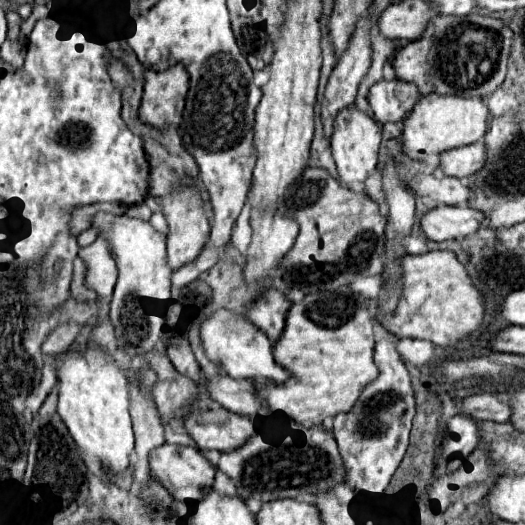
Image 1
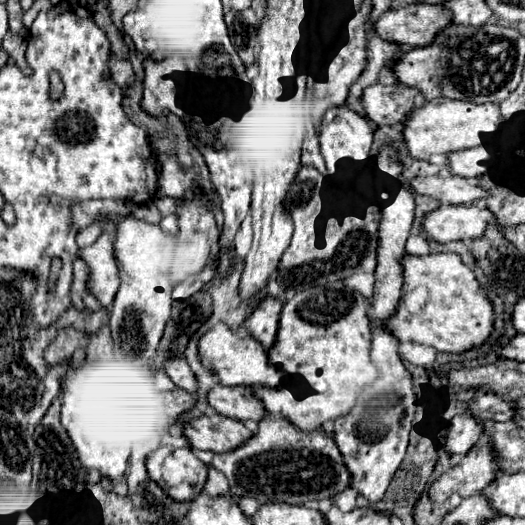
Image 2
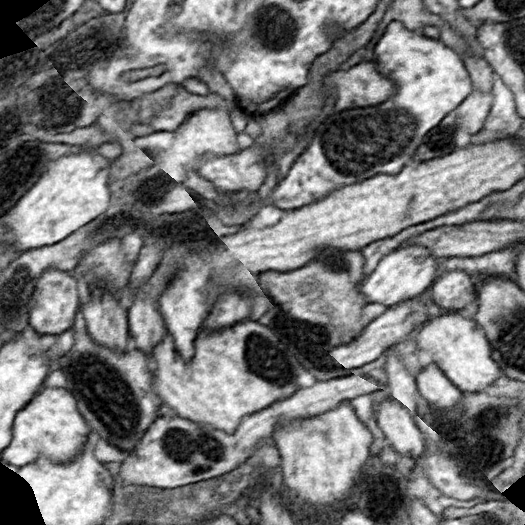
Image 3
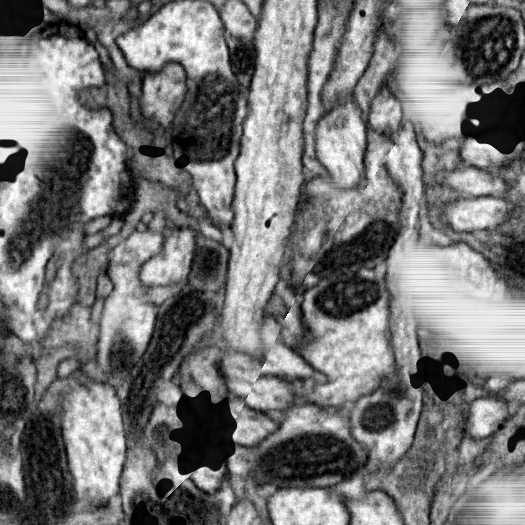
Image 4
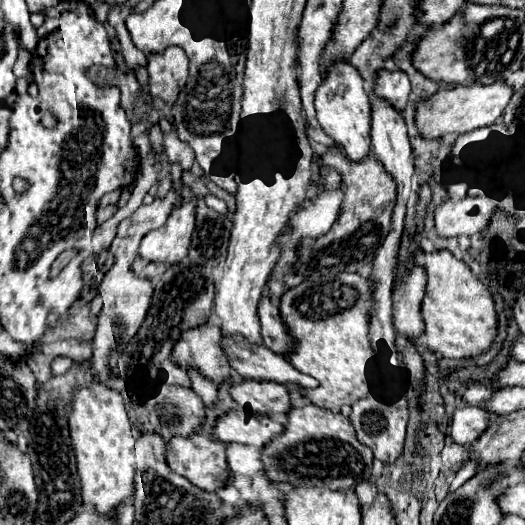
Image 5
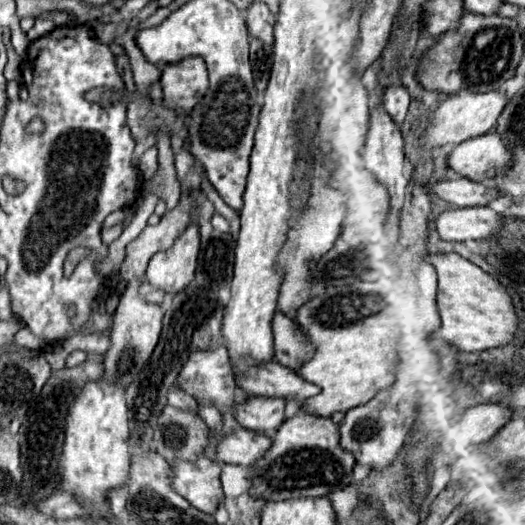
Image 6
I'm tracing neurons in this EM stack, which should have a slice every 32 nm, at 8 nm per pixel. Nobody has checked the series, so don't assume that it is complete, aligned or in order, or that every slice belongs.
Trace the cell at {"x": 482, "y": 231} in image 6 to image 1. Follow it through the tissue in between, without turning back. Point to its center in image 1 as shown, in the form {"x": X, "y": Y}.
{"x": 441, "y": 223}

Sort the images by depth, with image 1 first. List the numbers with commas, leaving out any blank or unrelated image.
1, 2, 3, 4, 5, 6

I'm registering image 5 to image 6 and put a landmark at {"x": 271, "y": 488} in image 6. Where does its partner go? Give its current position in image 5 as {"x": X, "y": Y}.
{"x": 298, "y": 474}

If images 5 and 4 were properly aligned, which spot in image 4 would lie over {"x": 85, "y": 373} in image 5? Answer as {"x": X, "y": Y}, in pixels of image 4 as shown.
{"x": 87, "y": 374}

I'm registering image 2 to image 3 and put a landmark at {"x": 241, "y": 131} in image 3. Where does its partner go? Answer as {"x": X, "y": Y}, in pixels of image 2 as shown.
{"x": 162, "y": 218}

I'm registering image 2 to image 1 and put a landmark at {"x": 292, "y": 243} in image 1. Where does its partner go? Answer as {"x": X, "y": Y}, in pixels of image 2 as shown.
{"x": 287, "y": 244}

